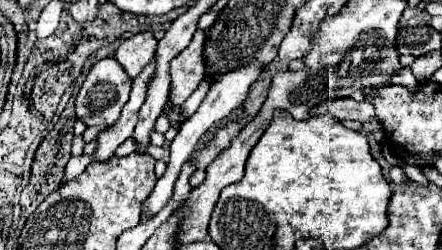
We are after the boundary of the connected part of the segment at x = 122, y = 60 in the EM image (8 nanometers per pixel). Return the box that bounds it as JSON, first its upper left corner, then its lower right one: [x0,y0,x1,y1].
[114,31,158,79]

